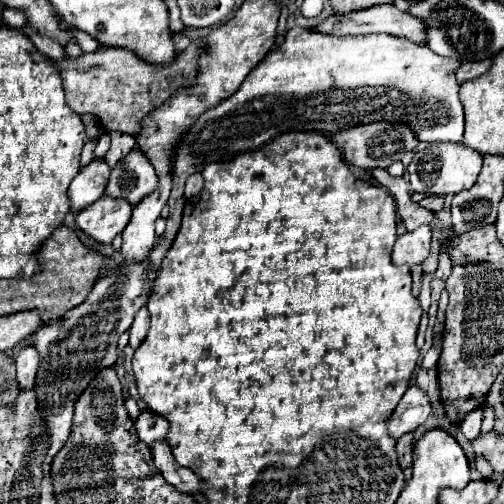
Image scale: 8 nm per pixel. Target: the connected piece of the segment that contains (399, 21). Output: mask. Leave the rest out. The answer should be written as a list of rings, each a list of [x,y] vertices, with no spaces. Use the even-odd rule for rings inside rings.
[[[390,4],[352,12],[348,16],[328,16],[318,26],[318,32],[334,34],[334,36],[384,32],[384,34],[408,38],[416,44],[426,44],[424,24],[420,24],[416,16],[408,12],[400,12],[396,6],[390,6]]]

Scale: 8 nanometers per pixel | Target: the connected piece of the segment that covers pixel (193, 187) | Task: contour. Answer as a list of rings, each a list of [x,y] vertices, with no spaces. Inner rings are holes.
[[[192,174],[188,180],[186,180],[186,198],[192,198],[196,196],[204,186],[204,180],[202,180],[202,174]]]

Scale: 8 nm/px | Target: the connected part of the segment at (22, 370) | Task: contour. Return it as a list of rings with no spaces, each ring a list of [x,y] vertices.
[[[26,346],[16,356],[16,368],[18,368],[18,384],[20,390],[34,388],[34,376],[38,368],[38,352],[32,346]]]

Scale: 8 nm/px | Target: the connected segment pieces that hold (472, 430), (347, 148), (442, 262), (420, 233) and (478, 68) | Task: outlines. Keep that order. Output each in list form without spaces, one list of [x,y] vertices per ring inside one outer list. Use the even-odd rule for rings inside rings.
[[[482,410],[469,412],[460,424],[460,429],[464,436],[474,440],[480,434],[480,422],[482,422]]]
[[[376,122],[368,126],[354,126],[348,130],[340,130],[332,134],[332,142],[338,144],[344,160],[356,168],[374,170],[374,168],[388,168],[392,162],[400,160],[406,152],[412,152],[418,146],[418,138],[414,132],[404,124],[394,122]]]
[[[440,250],[440,256],[438,256],[438,270],[434,272],[434,278],[446,280],[448,276],[450,276],[450,258],[448,258],[446,250]]]
[[[420,226],[414,232],[398,236],[392,250],[392,264],[396,266],[422,264],[430,254],[430,240],[432,240],[432,232],[428,226]]]
[[[486,60],[486,62],[464,62],[464,64],[456,70],[456,78],[458,78],[460,84],[464,84],[464,82],[476,78],[476,76],[482,76],[490,66],[492,66],[490,60]]]

